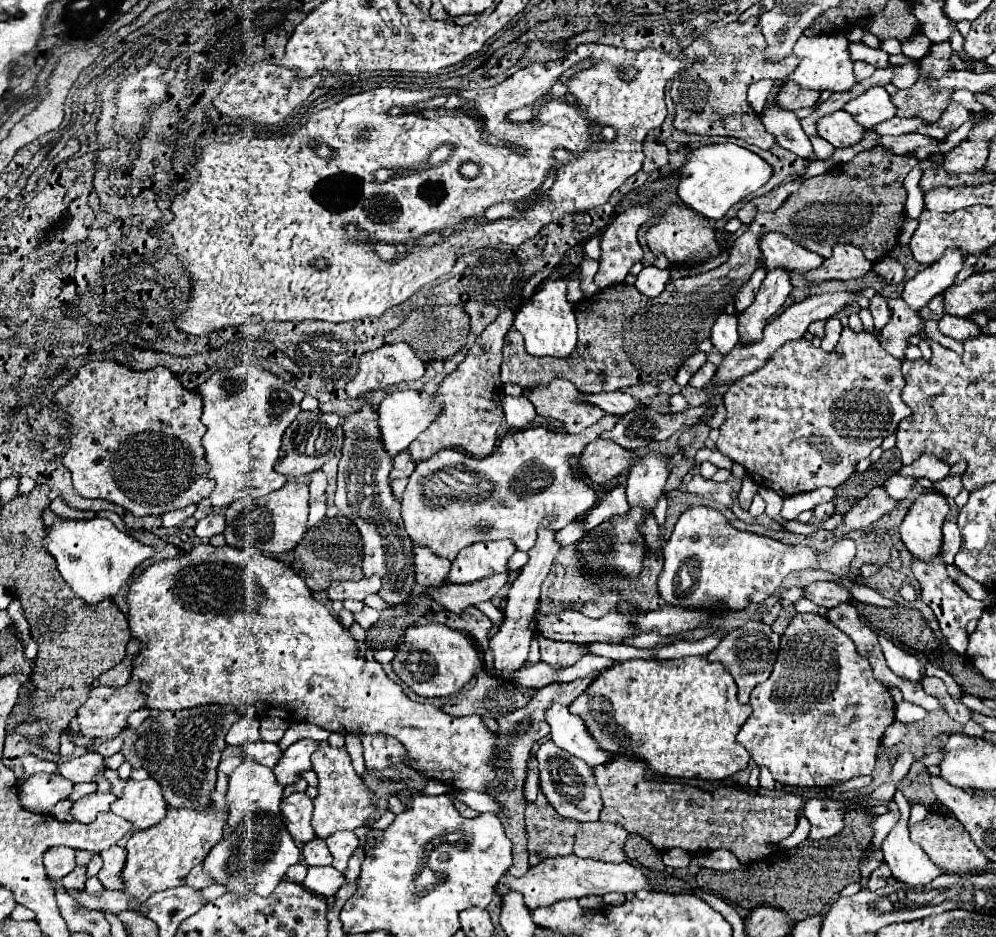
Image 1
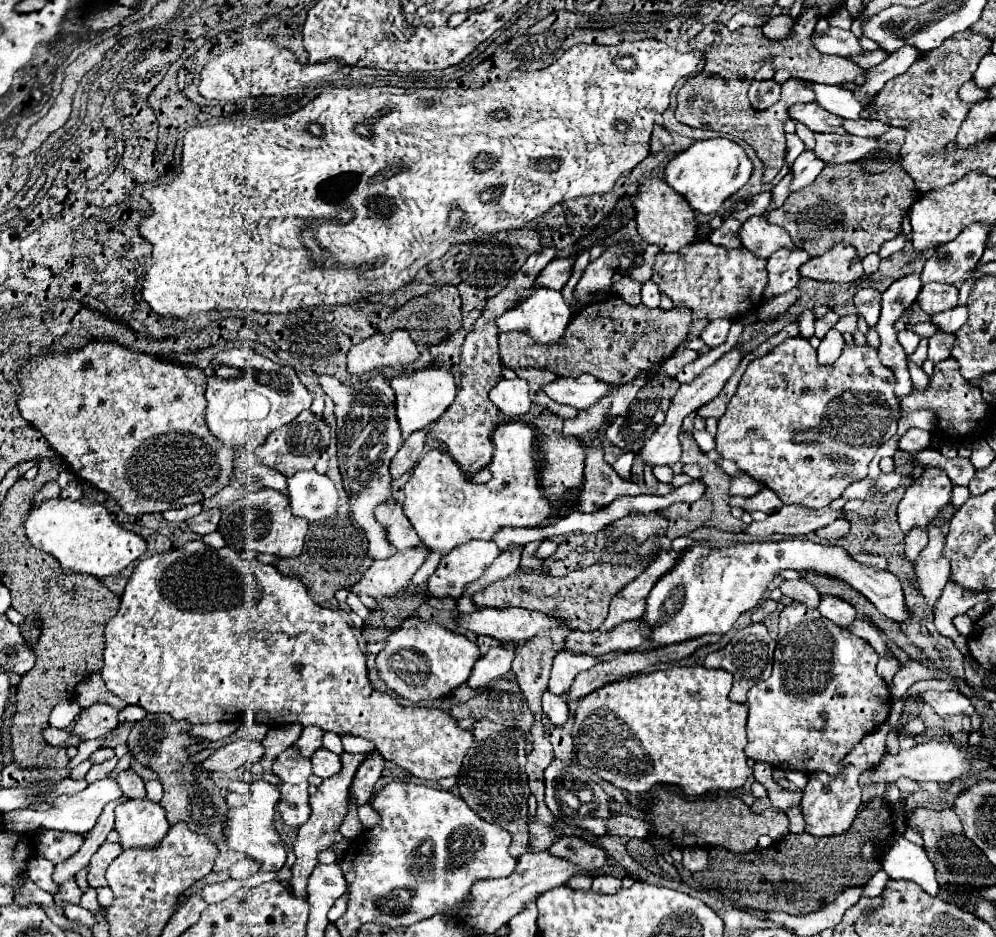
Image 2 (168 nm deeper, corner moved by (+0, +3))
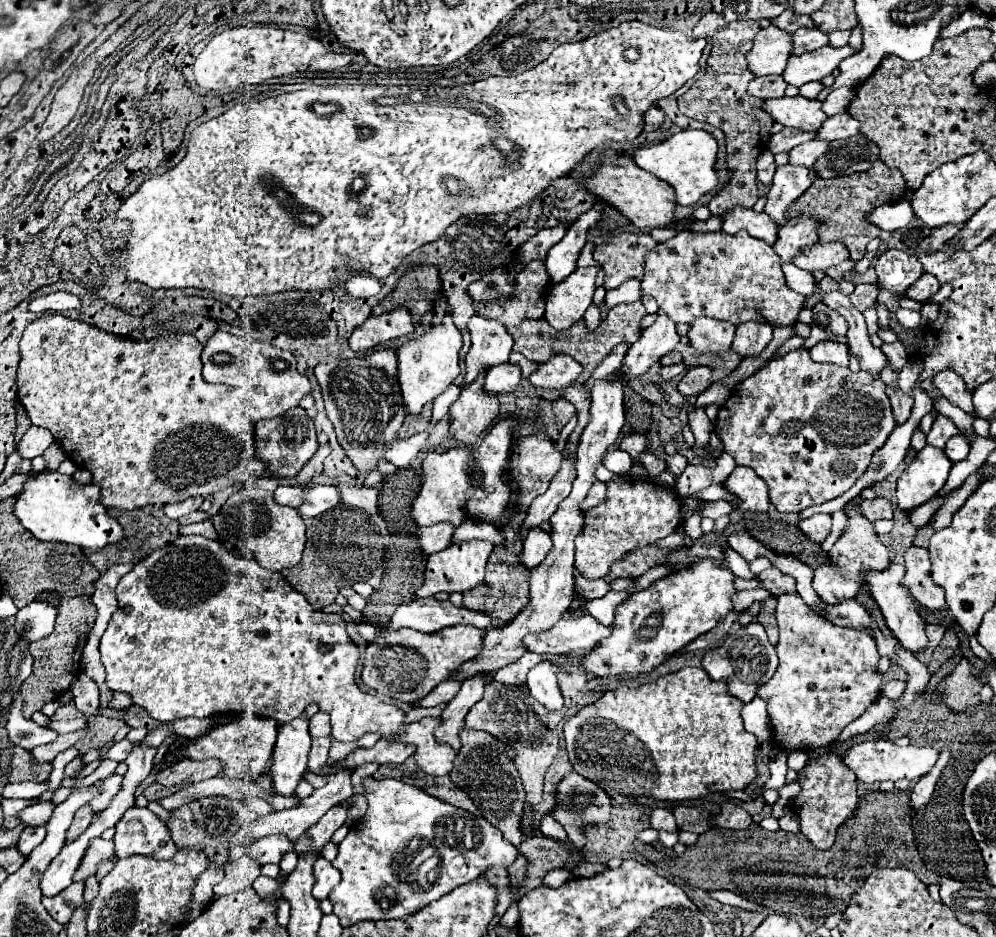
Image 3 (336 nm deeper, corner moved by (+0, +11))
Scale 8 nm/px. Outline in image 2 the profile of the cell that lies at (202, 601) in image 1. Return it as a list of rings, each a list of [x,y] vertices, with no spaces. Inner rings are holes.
[[[187,542],[181,548],[173,548],[165,554],[153,554],[145,560],[141,560],[129,578],[125,592],[121,596],[121,606],[115,618],[107,624],[105,628],[105,666],[101,670],[103,680],[107,688],[123,698],[127,704],[137,704],[145,708],[147,712],[167,712],[175,720],[189,720],[191,724],[205,724],[205,722],[239,722],[241,716],[255,718],[261,724],[273,724],[273,726],[285,726],[285,724],[295,724],[299,722],[301,726],[319,726],[321,730],[335,732],[339,736],[343,734],[353,734],[367,738],[375,744],[375,748],[381,752],[385,760],[391,760],[399,764],[401,768],[409,770],[413,776],[425,778],[425,780],[441,780],[447,776],[457,776],[461,770],[463,758],[467,754],[467,746],[473,746],[473,732],[457,726],[457,720],[449,716],[447,712],[439,708],[421,708],[421,706],[401,706],[397,698],[391,694],[379,692],[373,688],[369,680],[369,668],[367,668],[367,658],[361,652],[353,630],[349,624],[331,608],[323,608],[315,604],[307,588],[301,584],[299,578],[291,578],[281,574],[275,566],[263,564],[257,558],[245,560],[241,558],[239,552],[231,548],[221,548],[215,550],[211,546],[205,546],[203,542]]]

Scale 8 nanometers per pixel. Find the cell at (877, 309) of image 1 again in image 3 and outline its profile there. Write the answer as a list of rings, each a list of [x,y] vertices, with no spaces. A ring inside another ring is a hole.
[[[857,284],[855,286],[855,292],[849,296],[849,300],[851,300],[851,304],[859,312],[863,312],[865,308],[869,308],[869,306],[875,304],[877,294],[879,294],[879,288],[877,286],[873,286],[873,284]]]

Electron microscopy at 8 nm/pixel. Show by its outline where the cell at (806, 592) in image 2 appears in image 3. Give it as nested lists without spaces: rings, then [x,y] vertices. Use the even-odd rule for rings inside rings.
[[[767,568],[763,570],[757,580],[761,582],[761,588],[769,590],[773,596],[781,594],[793,594],[795,592],[795,580],[791,576],[781,574],[777,568]]]

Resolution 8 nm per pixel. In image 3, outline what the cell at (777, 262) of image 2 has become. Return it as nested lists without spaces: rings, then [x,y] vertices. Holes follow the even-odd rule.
[[[797,216],[787,220],[779,230],[777,242],[773,244],[779,258],[783,262],[791,262],[795,254],[799,254],[807,244],[815,244],[819,238],[817,236],[819,226],[821,224],[815,216]]]

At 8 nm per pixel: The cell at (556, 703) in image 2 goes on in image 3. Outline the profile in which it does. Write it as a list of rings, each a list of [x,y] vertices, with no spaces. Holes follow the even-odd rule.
[[[541,662],[527,674],[527,688],[537,702],[541,702],[547,710],[561,710],[563,708],[563,696],[557,686],[555,668],[551,662]]]

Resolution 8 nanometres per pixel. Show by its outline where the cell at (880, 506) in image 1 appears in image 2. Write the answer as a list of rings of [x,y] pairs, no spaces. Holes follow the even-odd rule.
[[[841,518],[841,520],[835,520],[835,522],[829,524],[829,526],[819,528],[819,530],[817,530],[817,536],[823,538],[823,540],[829,540],[829,542],[835,542],[835,540],[843,538],[843,536],[849,532],[849,526],[851,526],[849,518]]]

